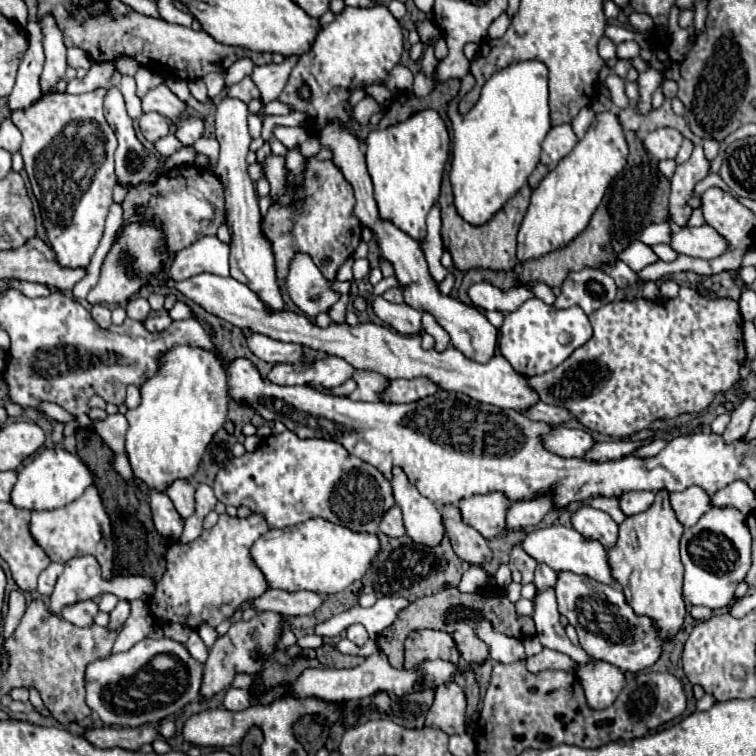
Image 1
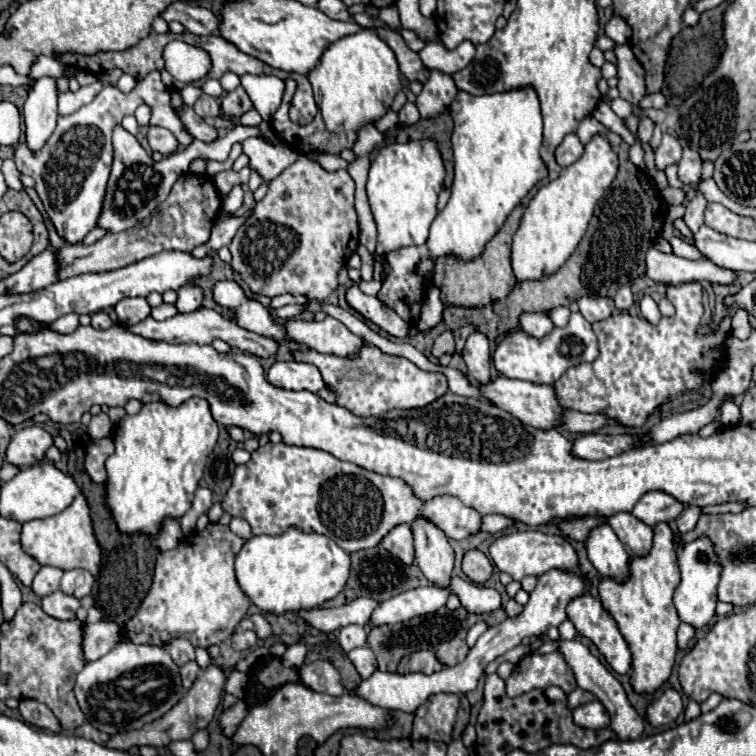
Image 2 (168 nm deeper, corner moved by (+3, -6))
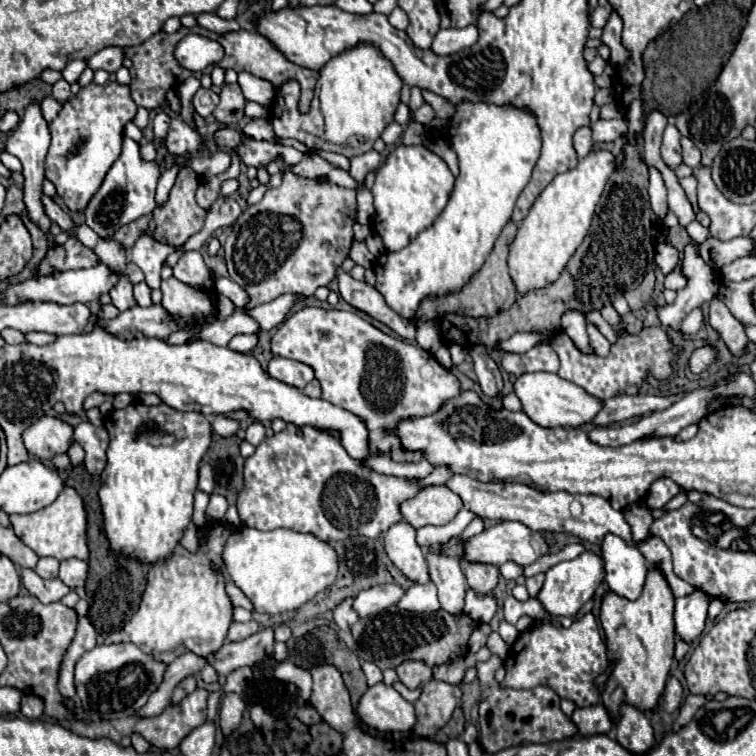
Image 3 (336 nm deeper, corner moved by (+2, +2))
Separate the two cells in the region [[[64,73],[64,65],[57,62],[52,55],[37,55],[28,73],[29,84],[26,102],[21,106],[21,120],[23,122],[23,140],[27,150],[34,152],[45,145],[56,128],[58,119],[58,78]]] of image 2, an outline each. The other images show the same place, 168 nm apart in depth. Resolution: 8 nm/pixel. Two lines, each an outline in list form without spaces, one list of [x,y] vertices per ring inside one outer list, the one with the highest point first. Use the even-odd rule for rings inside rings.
[[[37,55],[28,73],[29,82],[37,81],[42,76],[54,76],[58,79],[64,73],[64,65],[57,62],[52,55]]]
[[[42,76],[29,84],[26,102],[20,108],[23,140],[29,152],[42,148],[56,128],[60,94],[57,82],[54,76]]]

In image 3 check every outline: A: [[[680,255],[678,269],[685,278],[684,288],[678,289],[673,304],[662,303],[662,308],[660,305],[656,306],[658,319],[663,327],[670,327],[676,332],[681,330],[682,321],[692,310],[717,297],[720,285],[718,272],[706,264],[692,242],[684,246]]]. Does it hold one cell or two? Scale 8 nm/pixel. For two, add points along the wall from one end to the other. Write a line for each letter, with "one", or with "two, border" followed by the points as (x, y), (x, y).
A: one

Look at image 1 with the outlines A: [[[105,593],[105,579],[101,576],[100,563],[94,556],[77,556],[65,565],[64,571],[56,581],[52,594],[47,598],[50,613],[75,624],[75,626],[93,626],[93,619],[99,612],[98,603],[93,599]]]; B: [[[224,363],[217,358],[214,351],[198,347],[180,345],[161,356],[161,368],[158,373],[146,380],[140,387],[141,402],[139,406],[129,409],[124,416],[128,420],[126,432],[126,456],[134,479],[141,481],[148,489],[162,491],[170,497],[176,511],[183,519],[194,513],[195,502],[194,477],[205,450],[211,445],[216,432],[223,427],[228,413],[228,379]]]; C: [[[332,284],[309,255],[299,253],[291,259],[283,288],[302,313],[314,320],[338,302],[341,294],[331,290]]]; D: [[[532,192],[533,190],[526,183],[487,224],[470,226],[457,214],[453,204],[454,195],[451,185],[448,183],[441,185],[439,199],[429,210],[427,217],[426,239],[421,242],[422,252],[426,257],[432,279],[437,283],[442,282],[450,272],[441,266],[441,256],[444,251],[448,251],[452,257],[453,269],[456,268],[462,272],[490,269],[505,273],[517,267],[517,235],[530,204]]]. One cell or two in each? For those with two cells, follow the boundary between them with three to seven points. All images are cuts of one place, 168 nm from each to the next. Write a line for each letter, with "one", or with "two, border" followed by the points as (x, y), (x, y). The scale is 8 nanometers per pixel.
A: two, border (92, 599), (81, 599), (64, 605), (60, 611), (61, 616)
B: two, border (193, 480), (186, 478), (176, 479), (166, 489), (166, 492)
C: one
D: two, border (437, 202), (440, 207), (440, 236), (442, 247), (445, 250)

